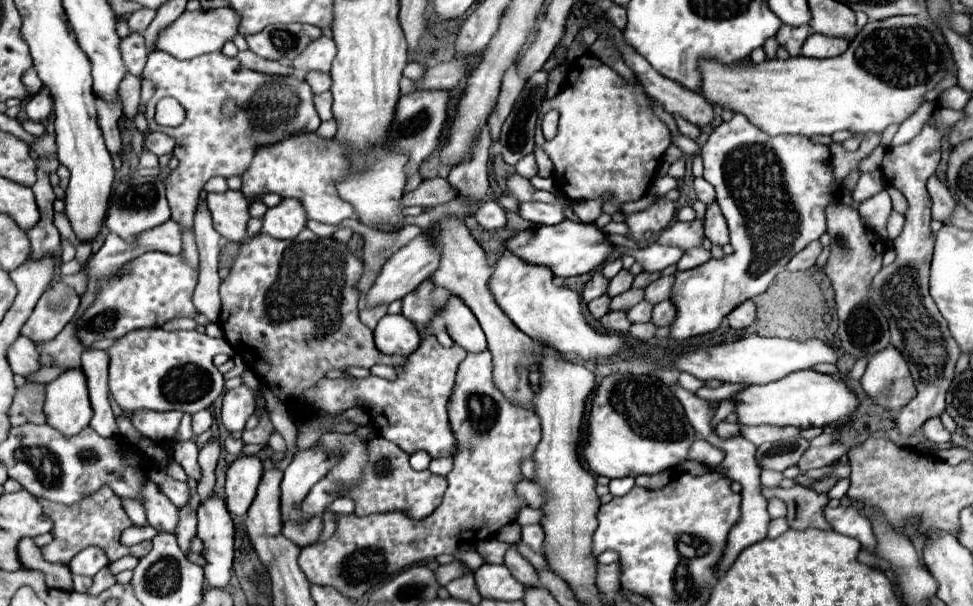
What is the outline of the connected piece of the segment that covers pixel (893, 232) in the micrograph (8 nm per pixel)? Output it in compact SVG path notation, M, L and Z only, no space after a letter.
M892 210L892 214L890 214L890 220L888 220L888 224L886 224L888 238L890 238L890 240L894 240L894 238L900 234L902 226L904 226L904 216L902 216L902 214L898 214L896 210Z

